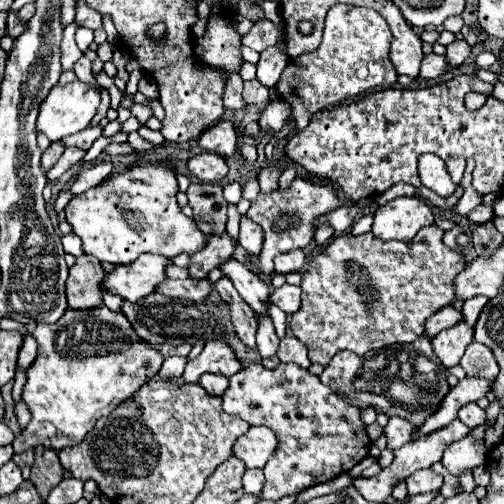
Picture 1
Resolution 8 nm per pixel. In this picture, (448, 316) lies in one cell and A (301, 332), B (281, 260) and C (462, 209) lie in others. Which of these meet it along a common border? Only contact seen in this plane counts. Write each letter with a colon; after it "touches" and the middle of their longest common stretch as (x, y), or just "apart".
A: touches (433, 314)
B: apart
C: apart

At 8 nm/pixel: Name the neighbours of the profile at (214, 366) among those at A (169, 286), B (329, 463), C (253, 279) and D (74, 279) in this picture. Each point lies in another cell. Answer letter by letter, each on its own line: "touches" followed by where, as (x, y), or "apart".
A: apart
B: touches (236, 373)
C: apart
D: apart

